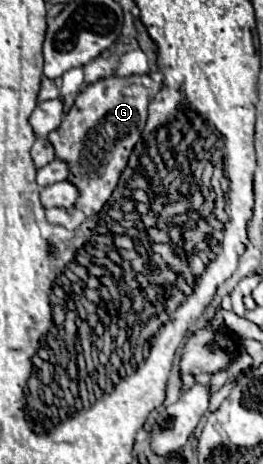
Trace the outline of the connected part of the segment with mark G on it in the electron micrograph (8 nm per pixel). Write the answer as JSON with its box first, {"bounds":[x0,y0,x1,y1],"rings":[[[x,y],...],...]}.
{"bounds":[49,74,151,216],"rings":[[[149,74],[99,78],[77,96],[61,126],[49,134],[49,142],[53,144],[57,158],[69,162],[71,166],[67,180],[79,186],[81,194],[75,206],[83,210],[85,216],[95,216],[101,212],[127,166],[133,146],[141,138],[147,122],[147,106],[151,100],[147,80],[151,82]]]}

